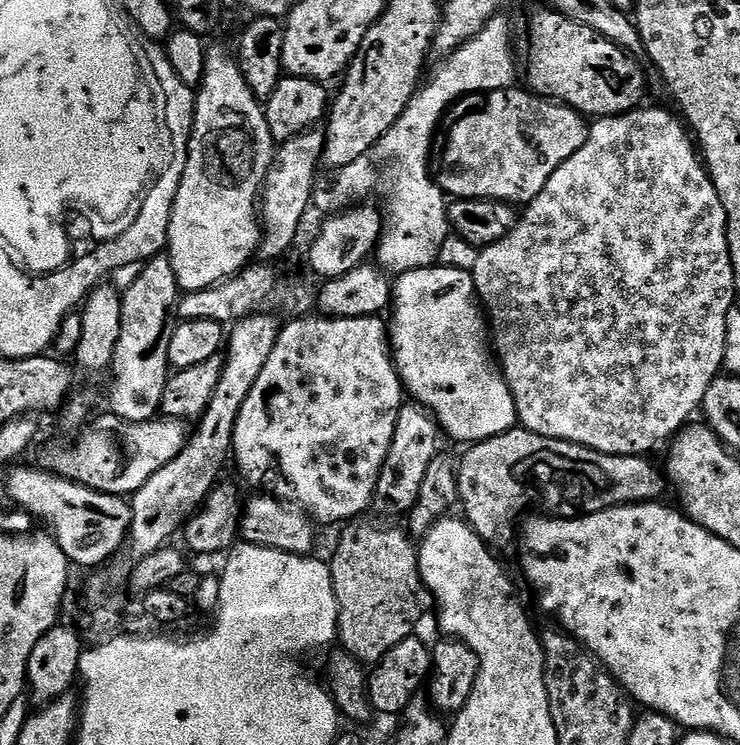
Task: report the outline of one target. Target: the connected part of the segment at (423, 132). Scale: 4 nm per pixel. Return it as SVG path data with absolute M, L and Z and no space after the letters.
M501 14L499 16L494 17L491 22L485 26L485 28L477 34L474 38L470 38L470 42L466 42L461 48L457 50L457 52L453 52L451 56L447 57L443 61L444 64L440 69L436 72L436 77L433 78L432 81L425 83L423 87L417 91L416 95L412 97L411 102L406 106L406 110L403 114L396 119L394 122L394 126L391 130L388 131L384 137L379 140L372 147L366 155L362 158L358 158L354 162L350 162L350 166L346 166L345 168L339 169L335 173L336 176L336 189L333 190L332 196L336 200L352 200L348 202L360 202L363 196L368 196L372 191L375 190L376 187L380 184L380 168L388 168L384 172L384 192L388 195L388 212L386 208L386 219L384 222L384 231L380 233L380 243L376 245L376 251L374 253L374 260L379 267L383 268L385 272L389 274L403 274L405 272L413 272L414 270L418 270L419 268L430 268L433 267L437 263L436 260L440 256L440 251L444 248L444 243L447 242L448 236L450 237L450 229L448 227L448 205L449 201L446 199L445 194L442 189L440 189L439 183L434 179L433 173L432 176L428 173L428 151L432 148L432 135L436 132L436 127L440 124L440 119L444 116L444 111L447 110L448 107L451 106L452 103L455 102L459 96L468 96L471 92L481 92L481 94L487 94L490 92L499 92L506 88L511 88L513 85L517 83L516 80L516 56L512 53L512 28L508 25L507 15Z

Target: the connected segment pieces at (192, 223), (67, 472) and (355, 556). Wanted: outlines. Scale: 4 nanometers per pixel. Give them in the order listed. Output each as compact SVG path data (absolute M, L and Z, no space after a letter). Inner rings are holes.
M208 48L208 61L204 77L196 92L196 109L194 110L194 124L192 136L189 139L188 157L186 158L186 170L182 174L182 182L178 186L178 198L174 198L174 210L170 218L170 230L168 231L168 246L166 255L168 261L174 266L176 280L180 283L181 293L197 292L206 290L228 280L232 276L238 276L253 263L254 257L260 251L260 241L262 239L262 220L258 215L258 201L262 196L264 179L272 166L272 153L274 151L274 141L270 134L270 126L264 117L264 110L261 101L256 99L255 94L250 90L246 82L243 71L235 59L228 57L228 52L224 48Z
M105 414L91 421L79 433L76 444L56 448L47 467L55 475L84 484L90 490L105 492L111 496L131 497L151 476L158 474L166 462L178 455L190 435L185 421L157 418L141 424L131 424L117 416Z
M352 522L343 529L340 545L330 559L334 594L338 602L338 644L343 651L359 660L364 666L374 666L398 642L417 631L424 616L424 603L429 603L430 593L420 577L420 557L418 548L403 527L383 528L380 524L360 524Z

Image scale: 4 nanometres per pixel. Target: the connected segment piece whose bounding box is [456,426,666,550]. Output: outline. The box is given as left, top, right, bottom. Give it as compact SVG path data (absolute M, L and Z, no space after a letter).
M523 426L512 428L497 436L485 440L477 440L467 449L463 457L459 457L456 465L458 478L459 503L464 504L463 515L470 518L472 529L479 534L488 547L493 550L508 548L518 540L518 525L524 511L531 504L536 504L540 496L549 513L559 514L565 520L574 520L583 515L593 516L595 512L617 508L623 504L647 504L661 499L666 492L666 476L648 461L647 455L619 456L618 454L602 454L590 450L581 444L571 444L558 438L546 438L542 434L534 434Z

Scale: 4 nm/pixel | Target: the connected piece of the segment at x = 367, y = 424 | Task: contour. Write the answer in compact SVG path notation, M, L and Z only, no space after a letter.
M305 314L299 318L289 319L283 325L276 339L274 350L266 366L262 366L262 374L258 374L258 382L254 382L254 390L242 402L242 410L238 414L238 422L232 435L232 456L240 476L256 490L263 490L285 504L296 504L303 512L308 513L313 521L324 524L340 524L357 519L359 512L371 509L376 494L376 483L380 477L382 466L386 462L386 454L390 450L390 442L394 438L394 426L398 422L398 414L406 400L406 393L400 383L400 375L396 372L396 363L392 361L390 351L390 328L383 324L380 316L366 318L334 318L319 314Z

